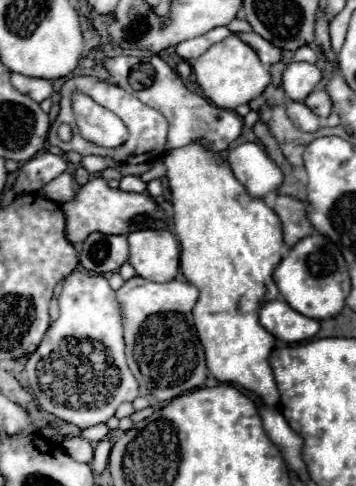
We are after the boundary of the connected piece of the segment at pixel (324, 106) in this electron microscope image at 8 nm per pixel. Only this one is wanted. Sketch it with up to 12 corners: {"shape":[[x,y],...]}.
{"shape":[[316,89],[306,103],[318,117],[326,119],[332,111],[330,95]]}

